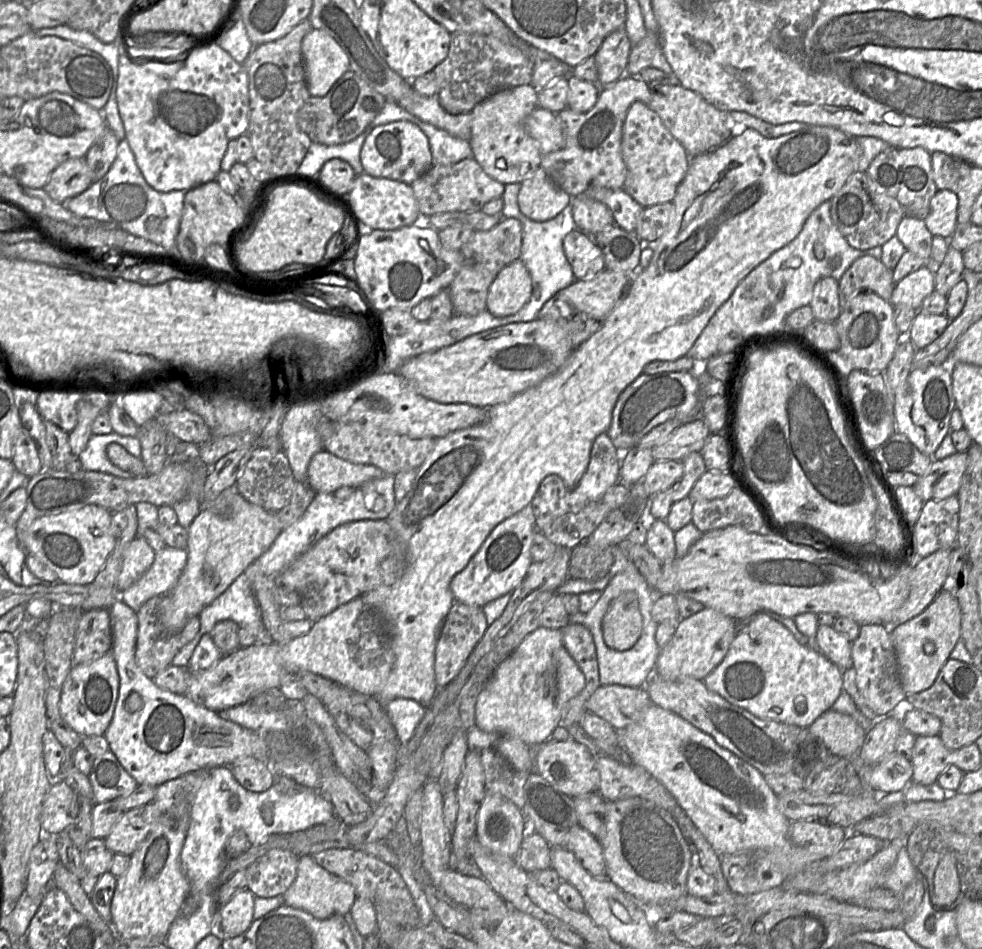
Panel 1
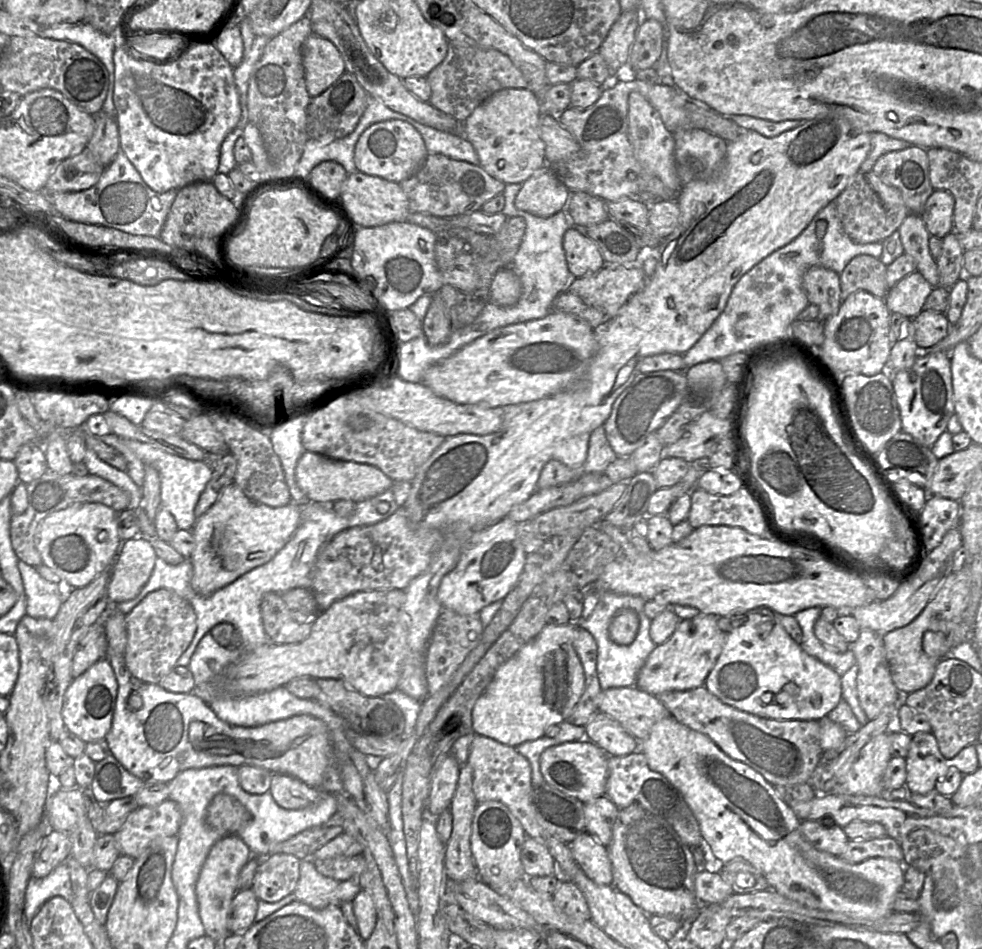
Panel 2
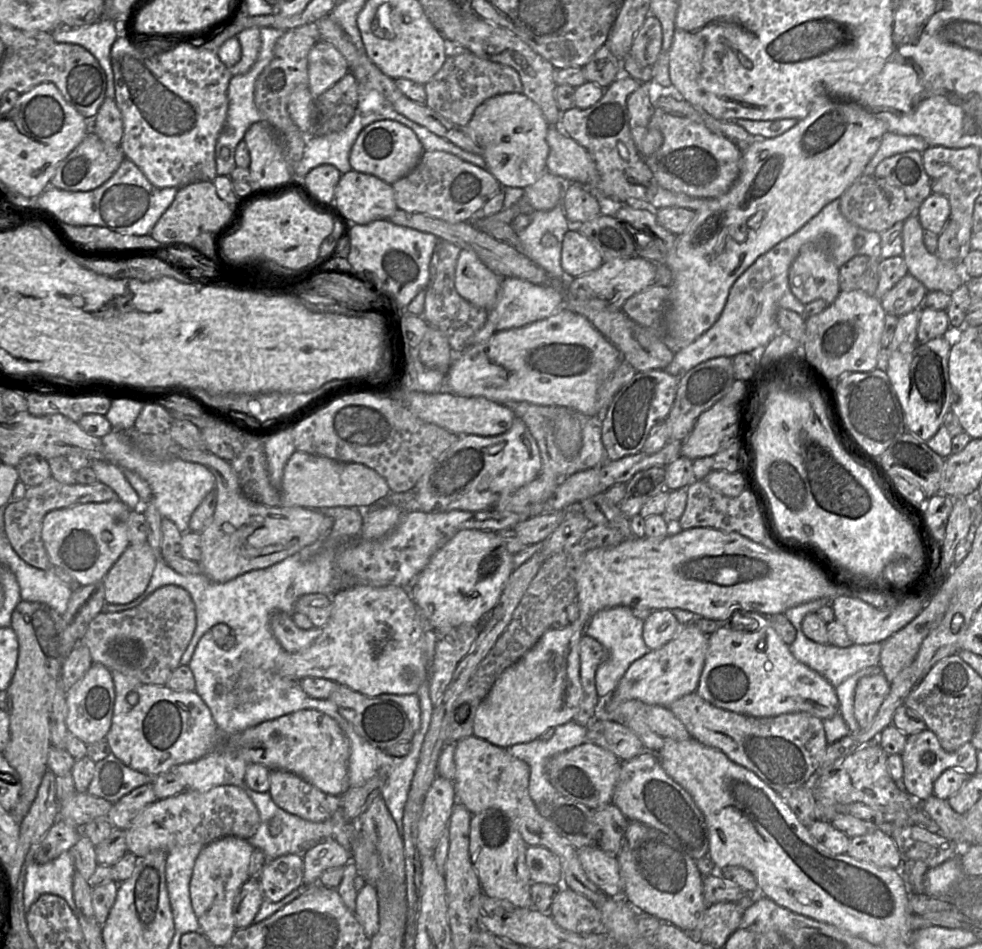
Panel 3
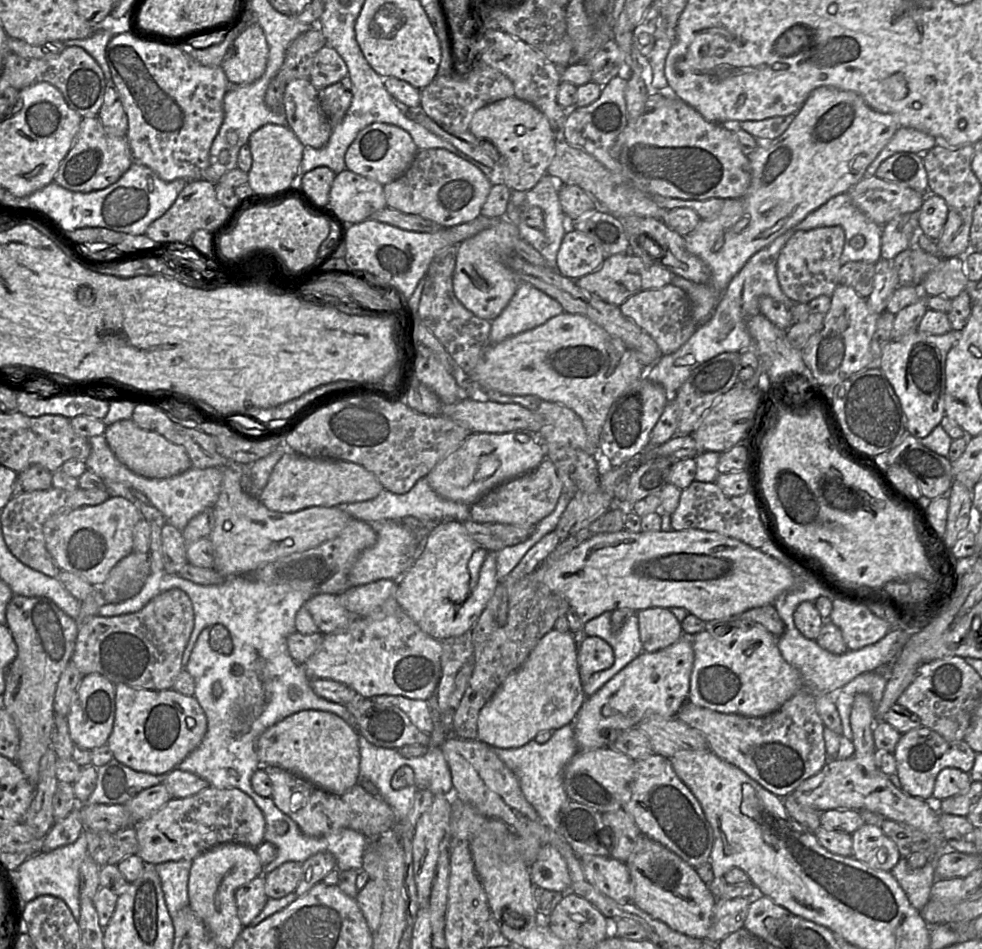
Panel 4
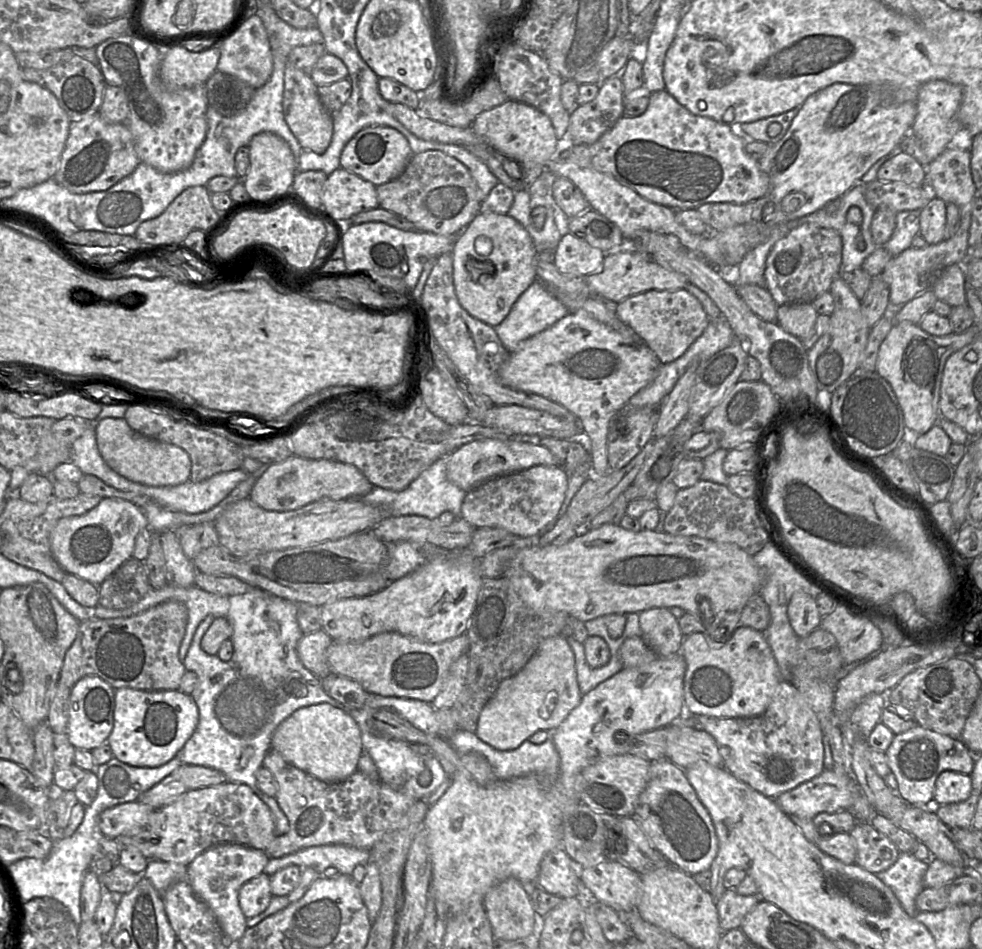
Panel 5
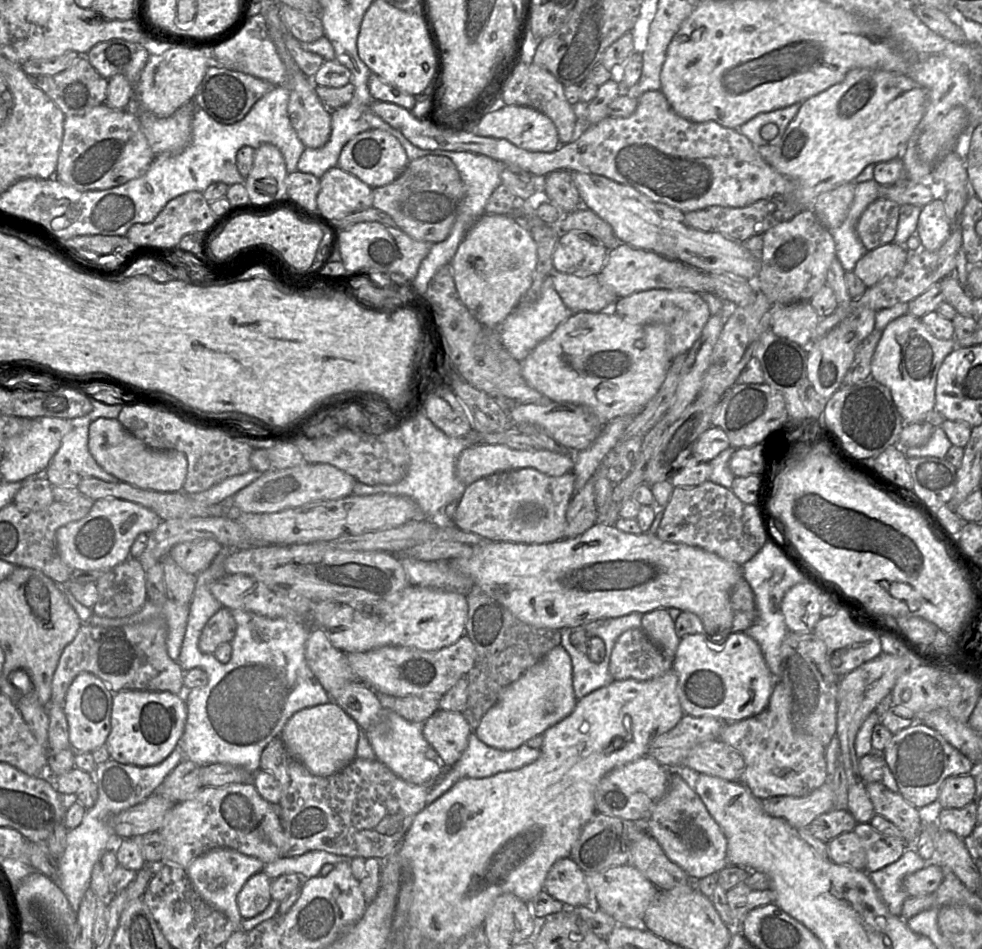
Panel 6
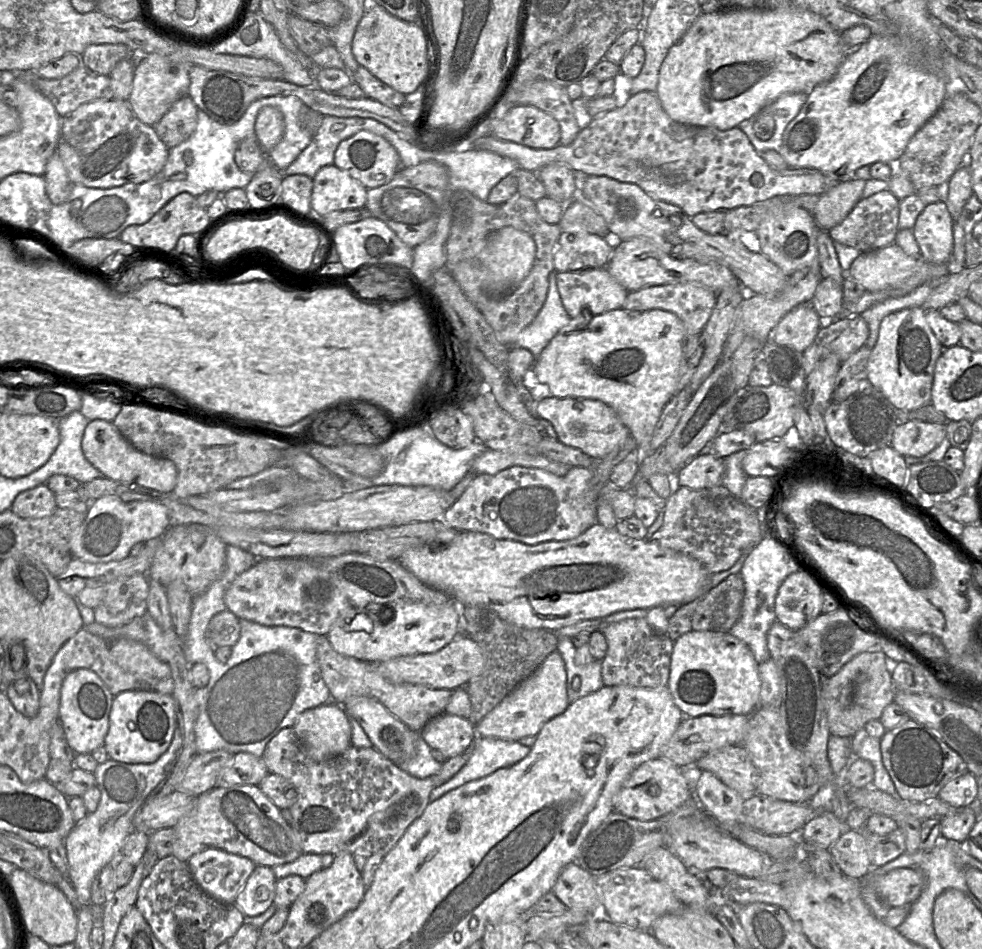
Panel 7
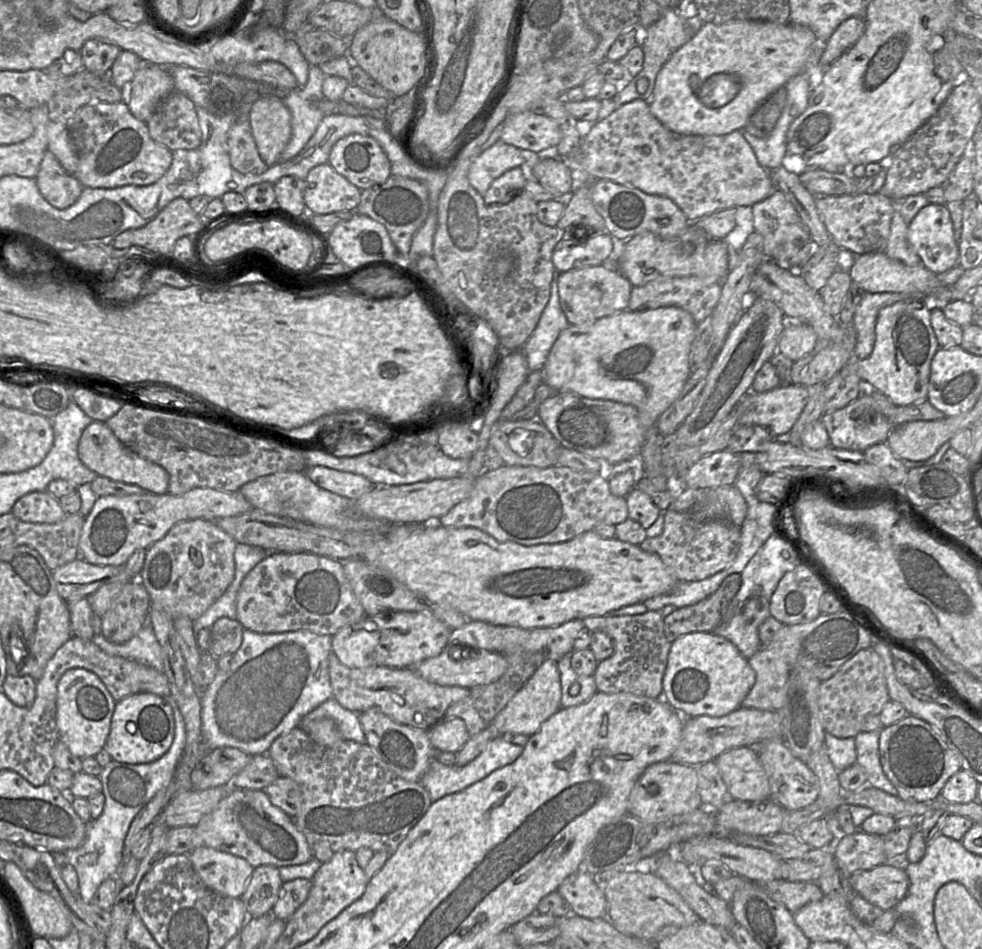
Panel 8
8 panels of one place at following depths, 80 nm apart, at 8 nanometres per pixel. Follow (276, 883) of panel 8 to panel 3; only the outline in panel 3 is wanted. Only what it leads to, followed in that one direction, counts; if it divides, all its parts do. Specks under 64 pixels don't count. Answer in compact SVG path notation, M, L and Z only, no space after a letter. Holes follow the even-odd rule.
M258 878L249 879L238 892L233 904L233 917L237 929L252 925L264 900Z

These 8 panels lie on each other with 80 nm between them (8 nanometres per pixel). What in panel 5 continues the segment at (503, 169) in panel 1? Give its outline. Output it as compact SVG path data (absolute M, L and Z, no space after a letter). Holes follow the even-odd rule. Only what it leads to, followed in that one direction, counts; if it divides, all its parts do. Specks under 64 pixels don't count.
M507 100L499 106L483 111L475 118L471 128L497 151L518 162L524 171L525 190L528 190L548 168L550 160L560 152L560 140L550 118L523 102Z

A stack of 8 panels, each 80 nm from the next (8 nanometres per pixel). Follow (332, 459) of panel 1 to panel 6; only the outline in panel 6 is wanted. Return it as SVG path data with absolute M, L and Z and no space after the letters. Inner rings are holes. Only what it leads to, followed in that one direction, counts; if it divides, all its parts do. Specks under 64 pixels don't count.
M303 463L285 468L271 469L232 496L232 505L238 513L277 513L288 508L299 507L317 500L335 500L352 494L355 478L342 470L325 463Z

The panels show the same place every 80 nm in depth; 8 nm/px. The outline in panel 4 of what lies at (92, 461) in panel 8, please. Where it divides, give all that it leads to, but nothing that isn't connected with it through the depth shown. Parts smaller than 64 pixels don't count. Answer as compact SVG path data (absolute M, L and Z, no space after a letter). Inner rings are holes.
M132 419L119 420L107 426L104 437L116 458L132 472L150 479L163 479L181 474L192 467L184 447L162 435L141 429Z

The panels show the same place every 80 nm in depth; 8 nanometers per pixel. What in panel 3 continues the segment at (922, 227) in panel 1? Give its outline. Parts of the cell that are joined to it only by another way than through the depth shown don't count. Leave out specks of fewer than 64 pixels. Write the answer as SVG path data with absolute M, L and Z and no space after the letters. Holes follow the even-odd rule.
M917 215L909 216L902 228L902 257L908 274L919 280L928 292L951 294L966 283L961 260L948 262L940 259L936 253L930 253L924 245L923 236L924 229Z

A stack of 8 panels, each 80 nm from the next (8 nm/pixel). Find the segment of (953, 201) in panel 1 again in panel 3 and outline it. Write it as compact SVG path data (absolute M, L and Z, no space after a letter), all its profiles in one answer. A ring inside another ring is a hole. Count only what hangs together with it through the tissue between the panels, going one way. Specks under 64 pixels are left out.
M931 193L915 212L924 232L939 235L950 219L948 199L940 194Z

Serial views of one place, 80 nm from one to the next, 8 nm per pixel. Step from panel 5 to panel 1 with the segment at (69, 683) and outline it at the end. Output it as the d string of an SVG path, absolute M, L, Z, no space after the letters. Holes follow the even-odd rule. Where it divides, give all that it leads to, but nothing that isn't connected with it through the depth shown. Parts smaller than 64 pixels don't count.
M159 596L150 598L136 611L138 630L135 662L139 669L150 679L154 679L159 672L171 665L174 656L195 637L200 626L199 618L192 617L179 632L171 633L167 631L159 619L159 603L161 598Z

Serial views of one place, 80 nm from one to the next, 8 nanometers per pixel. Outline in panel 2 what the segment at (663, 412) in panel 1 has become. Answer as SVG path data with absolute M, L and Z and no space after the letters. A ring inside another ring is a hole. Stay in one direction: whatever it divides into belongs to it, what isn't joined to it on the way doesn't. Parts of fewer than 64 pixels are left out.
M661 370L637 373L633 381L613 403L603 427L606 438L618 457L630 455L646 442L648 435L658 430L680 405L687 380L684 372Z

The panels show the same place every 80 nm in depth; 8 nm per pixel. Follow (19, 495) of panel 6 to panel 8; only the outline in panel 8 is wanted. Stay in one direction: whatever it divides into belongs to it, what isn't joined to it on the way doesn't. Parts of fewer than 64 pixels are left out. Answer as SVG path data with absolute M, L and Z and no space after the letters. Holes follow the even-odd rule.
M47 490L23 495L14 503L11 513L24 522L48 524L59 522L66 515L59 500Z

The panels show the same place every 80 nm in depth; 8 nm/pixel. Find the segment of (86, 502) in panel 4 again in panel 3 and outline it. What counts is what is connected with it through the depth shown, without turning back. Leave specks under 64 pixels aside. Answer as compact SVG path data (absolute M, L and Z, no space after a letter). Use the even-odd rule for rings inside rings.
M53 477L41 484L26 489L19 501L9 501L4 512L4 532L16 554L27 564L43 571L49 571L53 565L44 548L41 529L44 516L57 509L68 508L86 503L103 503L119 500L117 494L107 485L96 482L92 485L62 484Z

